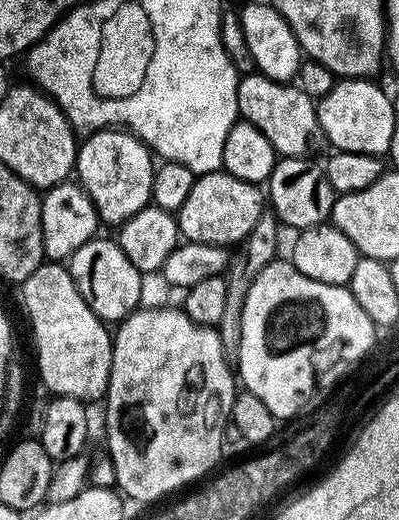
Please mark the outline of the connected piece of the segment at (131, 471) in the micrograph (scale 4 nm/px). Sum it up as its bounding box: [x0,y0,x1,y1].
[104,308,236,502]

